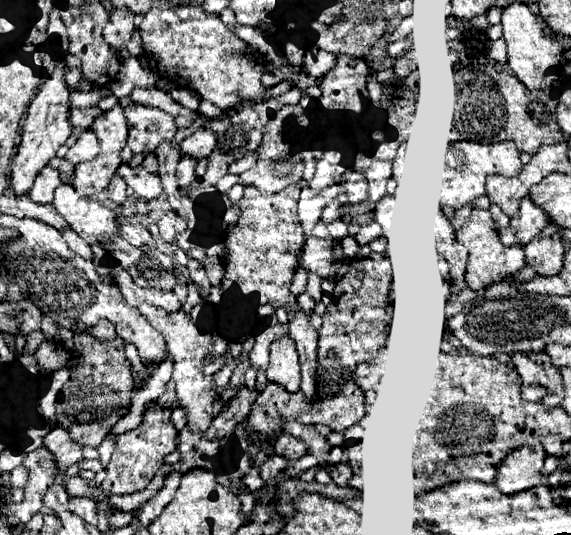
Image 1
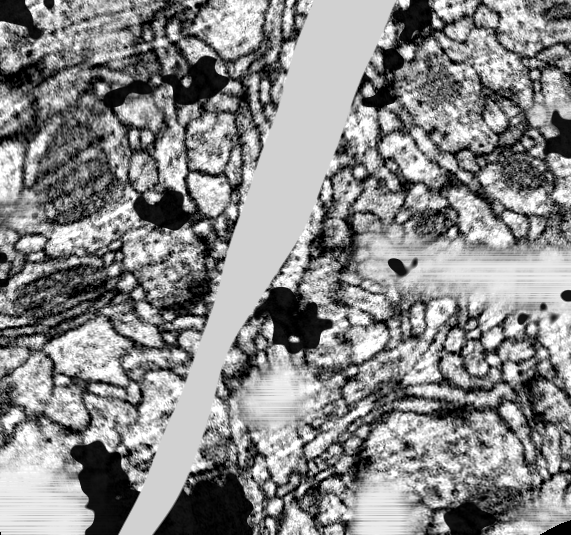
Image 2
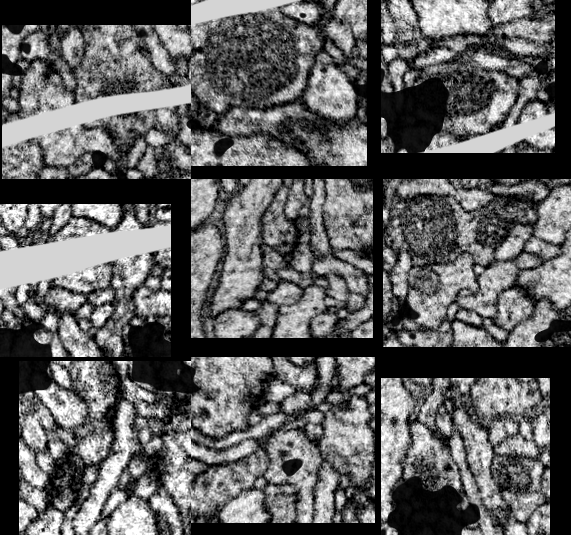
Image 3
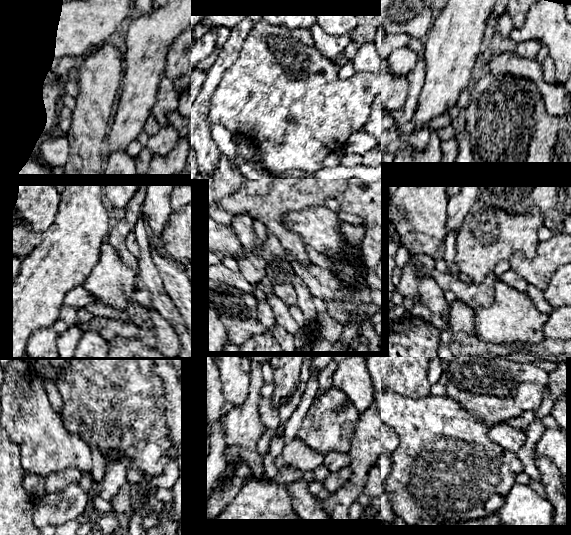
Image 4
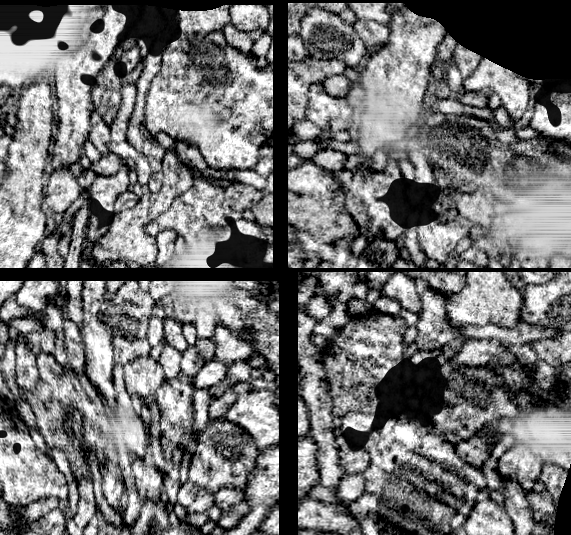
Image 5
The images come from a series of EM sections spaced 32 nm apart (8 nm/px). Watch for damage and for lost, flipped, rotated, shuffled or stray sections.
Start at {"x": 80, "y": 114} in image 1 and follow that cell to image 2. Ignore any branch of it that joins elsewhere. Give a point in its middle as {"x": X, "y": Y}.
{"x": 523, "y": 348}

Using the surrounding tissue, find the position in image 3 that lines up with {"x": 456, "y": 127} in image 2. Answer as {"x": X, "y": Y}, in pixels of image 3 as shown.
{"x": 115, "y": 46}

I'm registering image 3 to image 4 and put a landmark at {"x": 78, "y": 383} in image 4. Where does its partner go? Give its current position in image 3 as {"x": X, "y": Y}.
{"x": 88, "y": 65}

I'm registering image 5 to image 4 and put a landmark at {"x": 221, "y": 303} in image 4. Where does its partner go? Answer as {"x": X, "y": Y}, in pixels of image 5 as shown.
{"x": 116, "y": 319}

